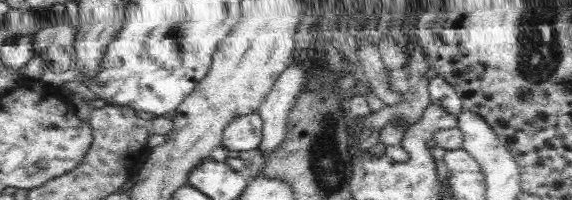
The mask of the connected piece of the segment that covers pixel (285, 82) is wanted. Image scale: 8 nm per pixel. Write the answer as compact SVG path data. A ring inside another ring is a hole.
M298 66L287 68L278 76L274 88L259 106L258 113L264 124L258 146L260 153L262 150L273 152L279 143L285 142L286 116L299 100L305 86L301 73L302 70L298 70Z

